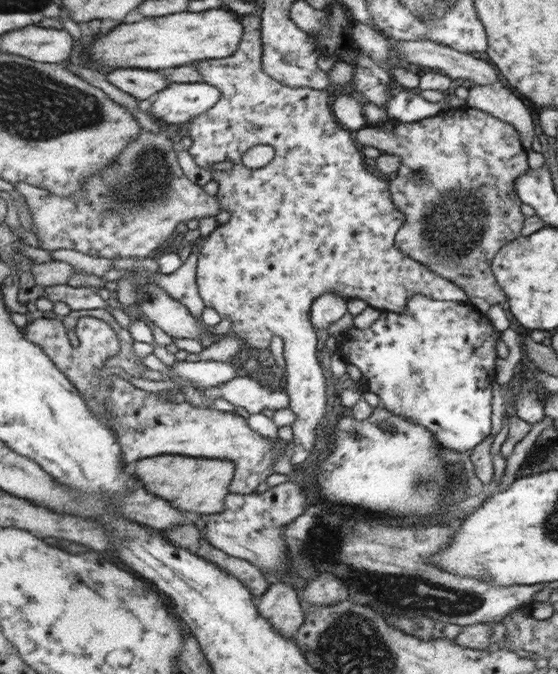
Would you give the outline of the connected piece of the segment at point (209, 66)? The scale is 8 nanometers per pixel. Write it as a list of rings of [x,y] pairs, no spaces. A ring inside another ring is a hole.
[[[232,12],[242,24],[242,36],[239,46],[233,55],[226,56],[221,59],[197,60],[189,65],[195,65],[198,71],[201,71],[204,76],[204,81],[214,86],[220,92],[220,99],[207,112],[201,116],[196,116],[189,121],[188,132],[189,136],[194,140],[192,147],[188,151],[195,164],[203,169],[211,168],[215,162],[229,161],[232,165],[228,170],[208,170],[210,171],[210,179],[217,182],[217,193],[215,198],[220,204],[220,210],[229,213],[229,220],[225,224],[218,224],[209,237],[204,239],[197,265],[197,282],[200,290],[200,295],[203,297],[207,307],[212,308],[217,312],[222,320],[228,320],[231,324],[230,330],[235,335],[245,339],[248,343],[247,349],[257,348],[264,349],[268,347],[272,336],[279,336],[283,342],[282,355],[285,362],[283,369],[283,383],[285,392],[288,394],[289,404],[287,409],[294,414],[293,422],[290,424],[293,438],[293,448],[289,462],[291,465],[299,464],[311,453],[313,444],[315,444],[315,426],[321,422],[321,416],[325,412],[325,376],[323,370],[317,362],[317,350],[315,350],[315,329],[311,323],[311,307],[315,299],[324,292],[333,291],[346,299],[360,298],[364,300],[368,307],[383,310],[385,312],[393,312],[401,314],[405,313],[407,308],[407,300],[411,295],[422,294],[430,297],[433,300],[466,302],[467,296],[461,287],[453,284],[452,281],[445,280],[437,273],[429,270],[424,264],[413,260],[412,257],[405,256],[395,246],[396,232],[404,224],[404,214],[396,209],[395,203],[392,201],[392,192],[389,192],[390,180],[385,180],[385,176],[377,176],[377,172],[369,172],[369,163],[366,163],[365,154],[361,154],[363,150],[362,144],[355,142],[356,136],[353,136],[353,131],[350,128],[341,128],[341,121],[337,120],[336,113],[333,112],[332,102],[334,95],[326,90],[313,90],[311,88],[291,88],[286,84],[281,84],[273,80],[268,74],[265,74],[260,69],[261,43],[259,40],[260,32],[260,16],[258,13],[237,15]],[[262,144],[272,146],[274,148],[273,158],[261,168],[249,170],[241,164],[242,154],[252,146]]]

